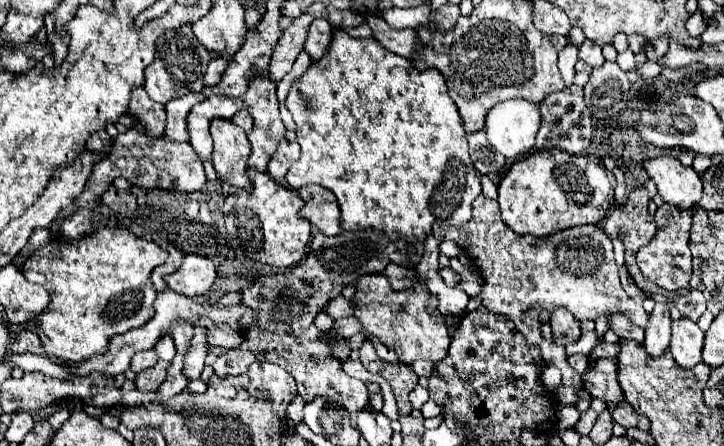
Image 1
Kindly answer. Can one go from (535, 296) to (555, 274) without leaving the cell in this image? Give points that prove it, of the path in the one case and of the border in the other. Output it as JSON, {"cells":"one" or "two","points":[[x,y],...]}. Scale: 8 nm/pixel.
{"cells":"one","points":[[544,284]]}

